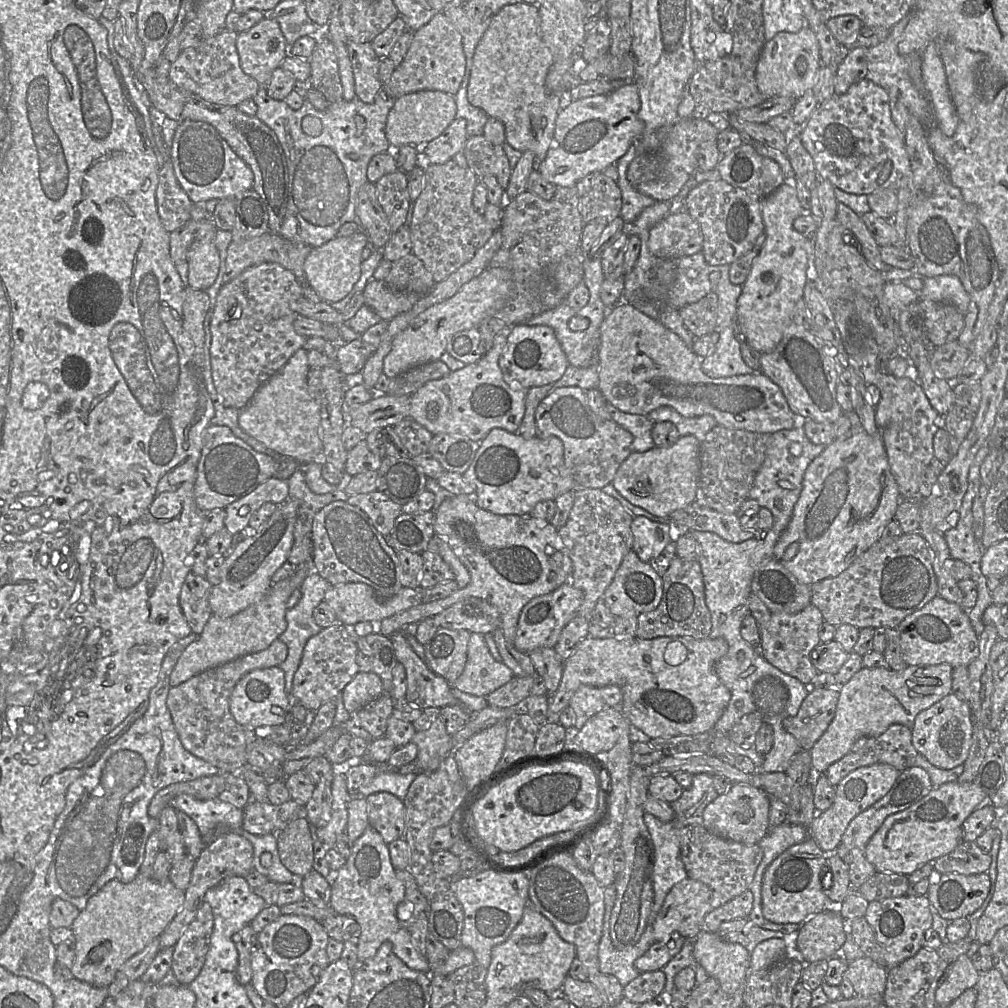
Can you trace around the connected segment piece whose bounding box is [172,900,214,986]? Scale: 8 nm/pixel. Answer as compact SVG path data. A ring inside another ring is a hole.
M204 900L174 946L172 971L179 984L187 986L199 975L210 948L213 927L212 908Z

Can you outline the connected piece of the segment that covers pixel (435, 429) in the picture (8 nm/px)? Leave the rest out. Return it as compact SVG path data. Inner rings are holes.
M505 327L498 333L492 347L475 363L451 371L446 377L431 380L409 395L392 396L389 394L375 394L366 403L346 405L343 400L343 416L345 426L351 425L359 428L365 435L374 429L394 426L404 418L412 418L424 426L433 435L449 434L456 437L466 437L473 441L481 442L494 428L501 428L510 433L517 433L525 414L526 390L515 389L507 384L499 366L499 358L506 346L507 336L511 327Z

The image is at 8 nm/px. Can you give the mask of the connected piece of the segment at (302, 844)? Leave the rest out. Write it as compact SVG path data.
M306 817L290 821L276 839L281 863L297 880L313 869L313 844Z

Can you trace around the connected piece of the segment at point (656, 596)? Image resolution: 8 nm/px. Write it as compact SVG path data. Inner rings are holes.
M634 549L623 558L615 576L604 592L603 599L615 617L639 615L655 610L661 603L664 593L663 578L650 562L642 561Z

